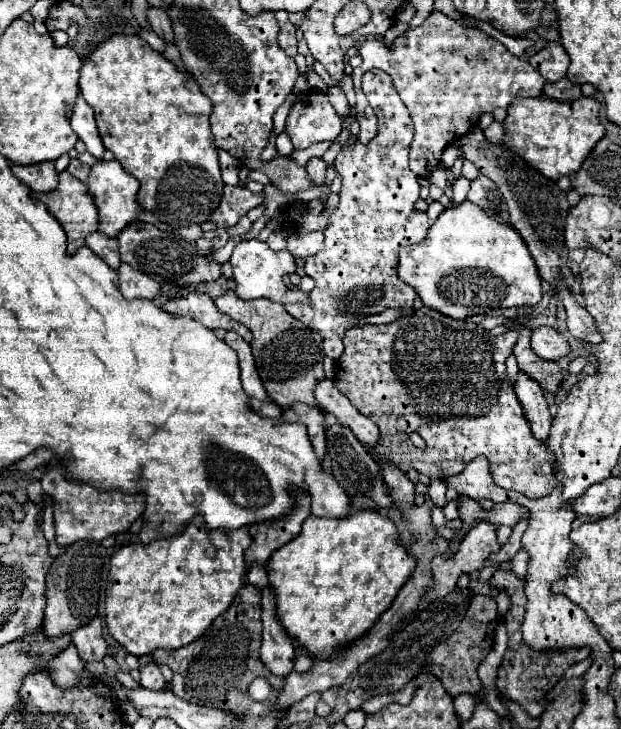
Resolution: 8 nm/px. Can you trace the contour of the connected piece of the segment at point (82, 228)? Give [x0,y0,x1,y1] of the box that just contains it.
[33,170,99,254]

